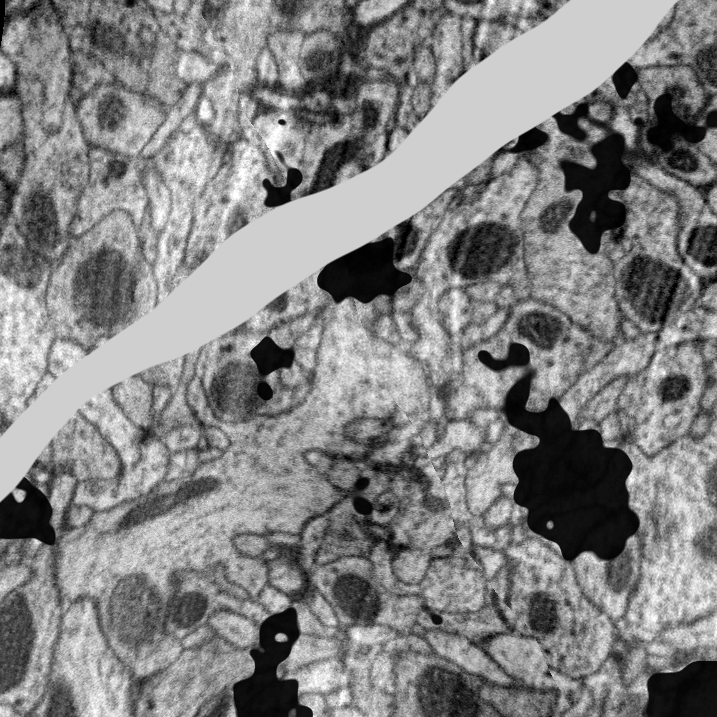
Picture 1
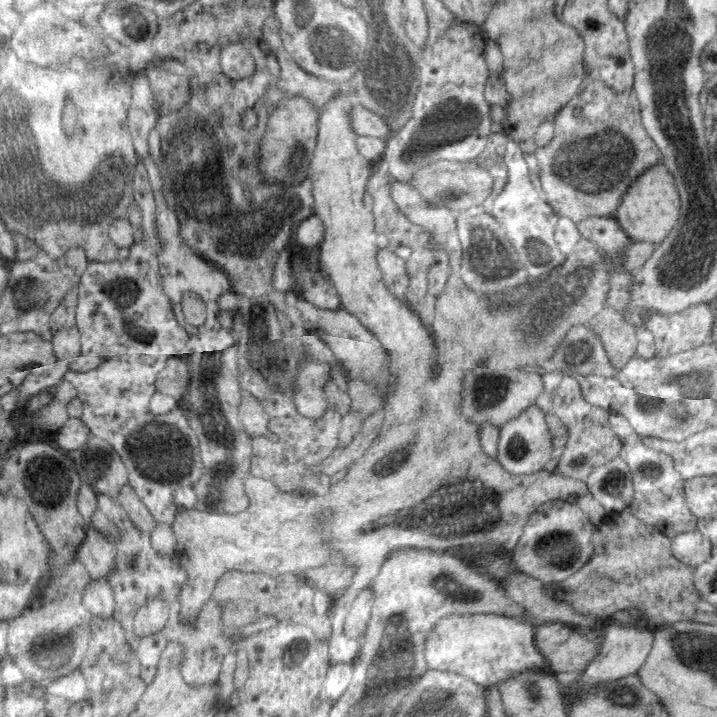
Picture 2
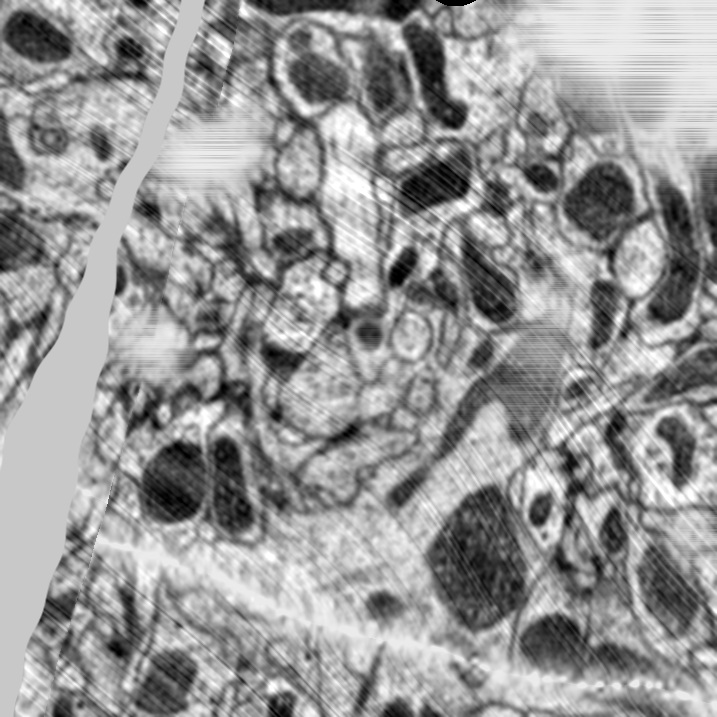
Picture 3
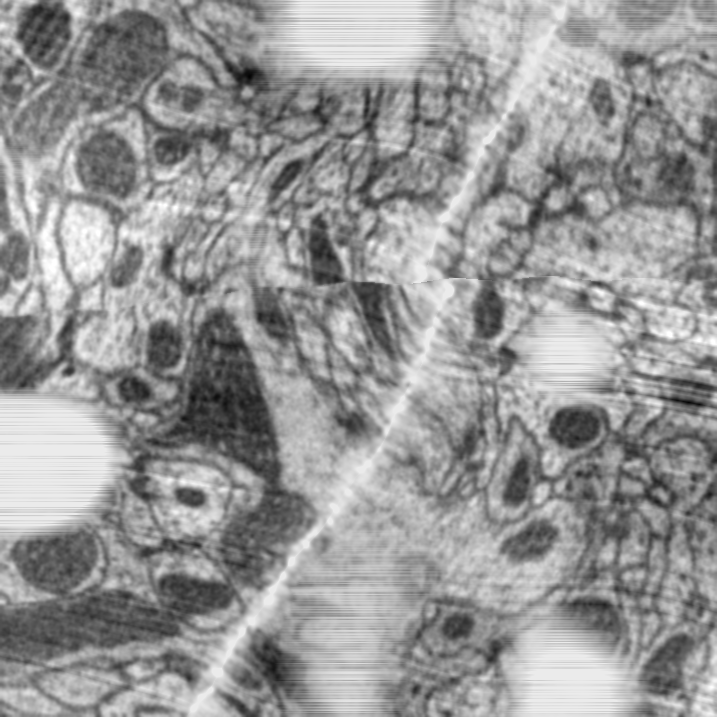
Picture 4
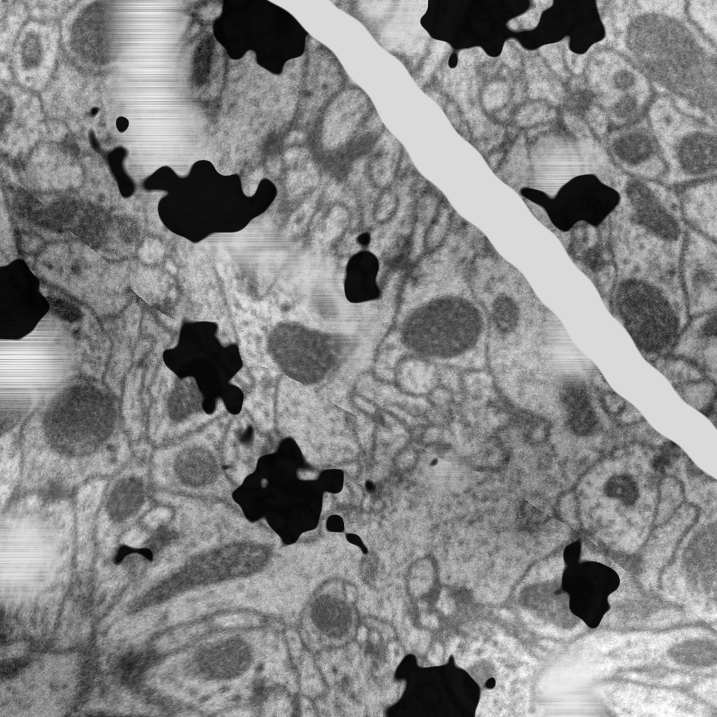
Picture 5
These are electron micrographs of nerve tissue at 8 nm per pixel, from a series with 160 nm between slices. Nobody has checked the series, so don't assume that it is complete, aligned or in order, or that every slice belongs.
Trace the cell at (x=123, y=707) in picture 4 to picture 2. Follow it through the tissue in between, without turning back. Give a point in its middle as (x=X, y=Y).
(x=489, y=648)

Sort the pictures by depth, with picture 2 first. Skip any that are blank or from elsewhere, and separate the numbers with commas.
2, 3, 4, 5, 1

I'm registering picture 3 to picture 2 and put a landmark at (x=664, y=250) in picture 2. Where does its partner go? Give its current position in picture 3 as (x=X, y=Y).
(x=636, y=308)

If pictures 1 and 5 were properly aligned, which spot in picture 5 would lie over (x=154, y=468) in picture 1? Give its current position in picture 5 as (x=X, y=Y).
(x=92, y=569)

